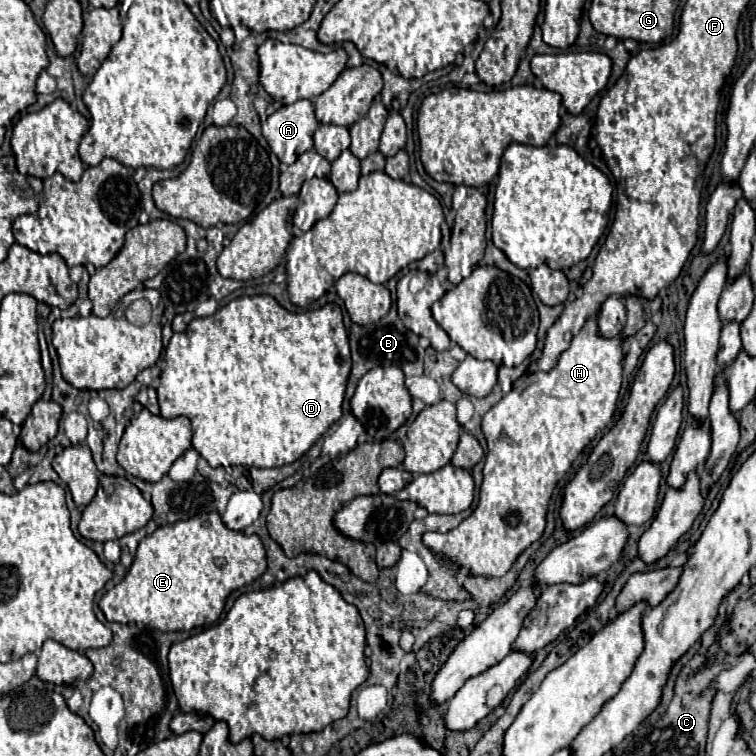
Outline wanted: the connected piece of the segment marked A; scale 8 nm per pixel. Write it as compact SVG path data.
M300 99L274 111L262 125L262 135L274 155L282 163L290 165L298 155L312 149L312 135L318 125L312 103L308 99Z

